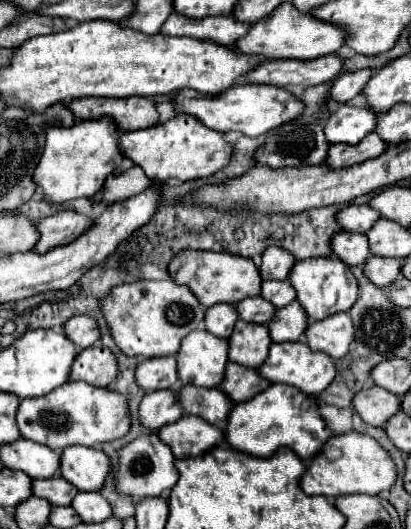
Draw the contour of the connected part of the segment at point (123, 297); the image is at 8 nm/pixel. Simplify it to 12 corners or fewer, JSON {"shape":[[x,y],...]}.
{"shape":[[173,280],[113,286],[99,308],[117,348],[177,354],[205,308]]}

